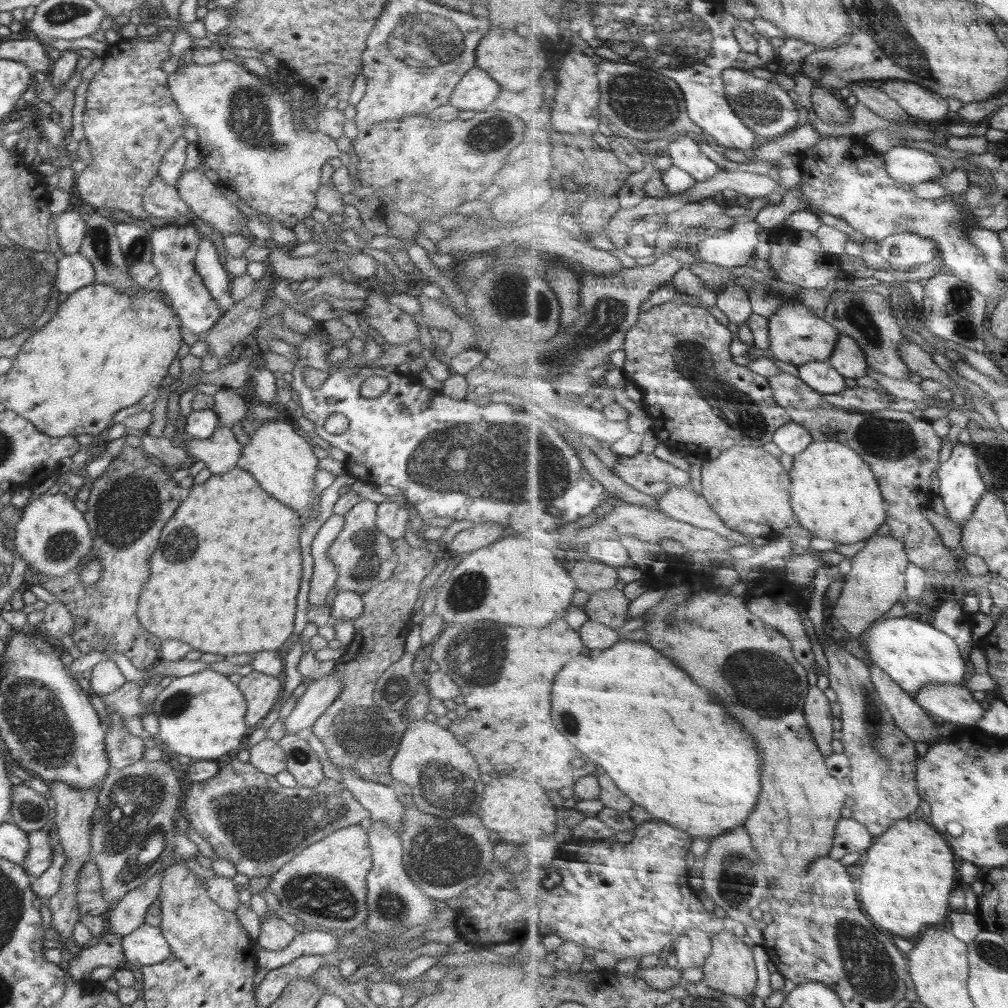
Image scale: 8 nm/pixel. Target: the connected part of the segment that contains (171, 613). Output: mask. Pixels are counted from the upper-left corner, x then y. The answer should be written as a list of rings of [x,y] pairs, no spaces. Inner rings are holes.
[[[236,467],[192,486],[168,526],[162,528],[160,544],[149,560],[150,578],[141,590],[137,608],[139,622],[148,633],[160,640],[182,640],[200,652],[224,654],[228,659],[258,650],[278,652],[289,640],[302,580],[300,518],[258,484],[247,470]]]

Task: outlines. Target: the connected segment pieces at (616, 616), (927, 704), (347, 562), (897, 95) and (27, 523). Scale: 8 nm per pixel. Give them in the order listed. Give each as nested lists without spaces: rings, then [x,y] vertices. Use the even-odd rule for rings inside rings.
[[[621,586],[601,590],[590,596],[585,612],[594,621],[602,622],[619,631],[632,617],[629,610],[633,602],[624,594]]]
[[[965,685],[926,686],[926,690],[915,694],[914,698],[938,720],[952,721],[960,726],[978,725],[987,711]]]
[[[364,500],[354,505],[344,515],[345,523],[342,532],[338,538],[335,538],[328,551],[330,560],[337,566],[338,571],[335,582],[335,589],[338,589],[336,595],[344,591],[352,591],[362,596],[378,583],[387,581],[394,574],[398,557],[391,545],[391,538],[378,530],[375,523],[376,515],[377,504],[370,500]]]
[[[888,79],[882,90],[895,98],[913,117],[922,120],[942,119],[950,114],[946,98],[916,82]]]
[[[62,492],[54,495],[42,493],[36,499],[30,499],[22,509],[21,519],[11,530],[15,548],[12,550],[15,555],[20,555],[27,566],[32,566],[38,574],[50,577],[64,577],[74,570],[80,560],[89,558],[93,548],[92,535],[83,513],[74,506],[75,496],[72,493]]]

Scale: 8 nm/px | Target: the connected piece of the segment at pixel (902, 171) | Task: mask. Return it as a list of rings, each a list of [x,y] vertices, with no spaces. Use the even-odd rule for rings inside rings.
[[[900,146],[884,154],[884,158],[890,176],[904,184],[918,185],[944,175],[940,160],[926,150]]]

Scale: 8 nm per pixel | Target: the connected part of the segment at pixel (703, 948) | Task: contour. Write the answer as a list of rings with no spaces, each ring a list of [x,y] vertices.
[[[690,929],[676,942],[674,950],[678,955],[680,970],[692,966],[704,966],[713,951],[713,938],[707,932]]]

